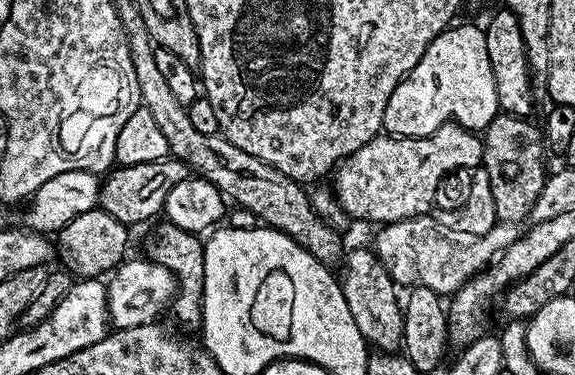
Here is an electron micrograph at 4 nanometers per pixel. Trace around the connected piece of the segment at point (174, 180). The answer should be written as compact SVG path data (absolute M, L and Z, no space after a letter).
M174 157L149 161L141 165L116 166L102 180L99 189L99 207L105 213L109 213L109 217L117 217L117 221L122 223L128 225L143 223L162 212L165 197L169 197L169 192L188 177L187 164Z

